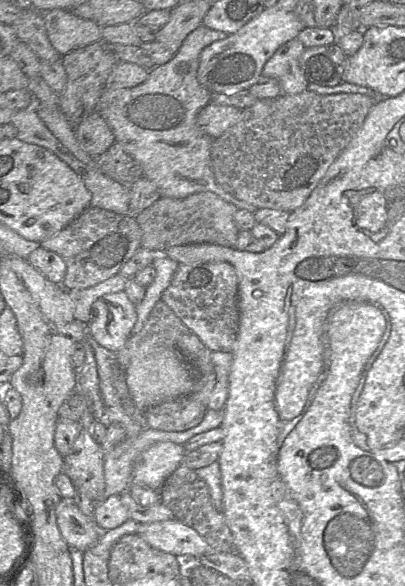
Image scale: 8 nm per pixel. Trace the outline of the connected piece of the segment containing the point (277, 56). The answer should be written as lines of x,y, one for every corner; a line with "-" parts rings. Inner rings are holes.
298,38
288,41
266,62
262,76
278,80
282,94
294,95
306,91
309,82
299,64
304,50
305,47

